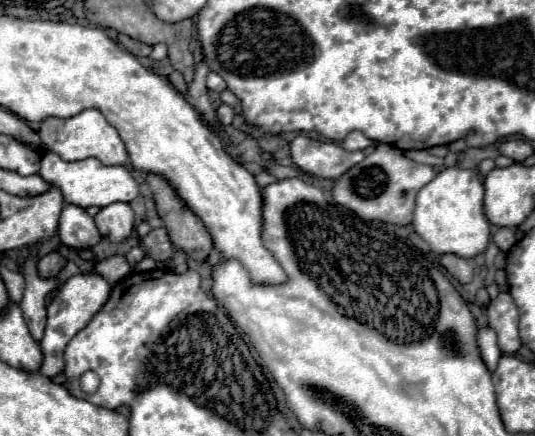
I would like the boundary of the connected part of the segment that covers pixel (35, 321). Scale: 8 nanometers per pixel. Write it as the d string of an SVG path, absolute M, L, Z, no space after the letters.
M27 257L25 261L25 295L21 301L21 311L27 321L31 335L39 341L43 339L43 327L47 325L47 307L45 295L57 287L55 279L41 279L35 269L35 257Z

